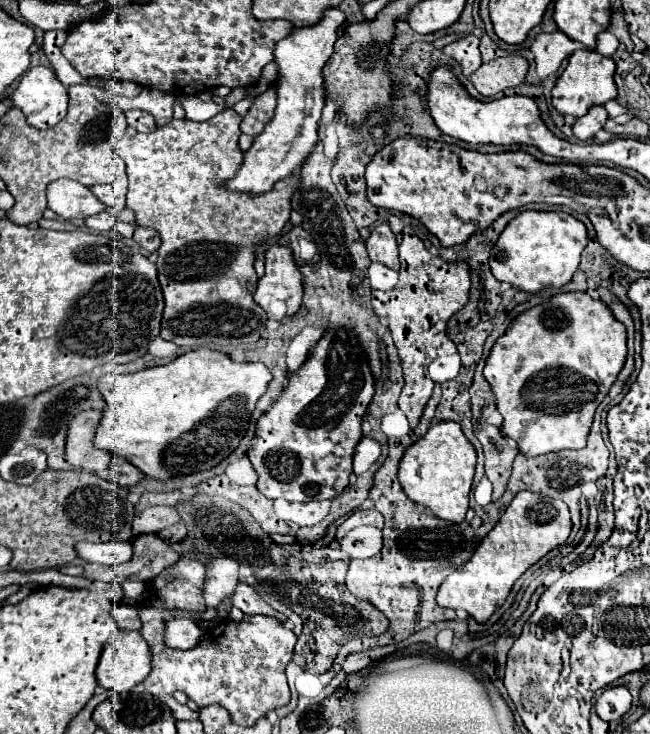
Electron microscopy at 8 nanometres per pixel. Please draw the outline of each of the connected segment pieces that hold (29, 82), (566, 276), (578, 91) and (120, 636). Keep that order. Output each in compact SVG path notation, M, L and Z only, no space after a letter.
M35 66L35 68L29 68L23 76L21 76L21 82L13 94L13 106L15 108L21 108L29 120L31 126L39 128L39 130L45 130L45 128L51 128L55 126L57 122L63 120L65 116L65 110L67 110L67 86L61 84L55 76L55 72L51 68L45 68L45 66Z
M525 210L517 214L497 238L489 254L489 266L499 282L535 294L543 288L565 286L579 268L581 252L587 244L587 228L563 210L537 212Z
M575 50L569 56L569 64L563 70L563 74L557 78L553 90L551 90L551 104L555 110L563 116L583 116L591 106L595 104L605 104L617 96L617 88L613 82L613 72L615 64L611 58L601 56L595 50Z
M119 630L107 642L97 664L99 686L129 692L151 672L151 648L137 630Z

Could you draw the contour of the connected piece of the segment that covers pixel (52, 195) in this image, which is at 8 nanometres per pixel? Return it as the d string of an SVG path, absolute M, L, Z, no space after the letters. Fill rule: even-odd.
M69 178L53 180L47 186L47 200L49 208L63 220L83 220L105 210L105 204L87 186Z

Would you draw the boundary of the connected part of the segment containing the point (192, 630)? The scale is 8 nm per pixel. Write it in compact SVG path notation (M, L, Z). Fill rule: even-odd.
M172 618L165 625L165 642L171 648L189 650L201 640L201 628L187 618Z

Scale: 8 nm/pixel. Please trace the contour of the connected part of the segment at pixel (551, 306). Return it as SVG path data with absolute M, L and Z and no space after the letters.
M587 292L555 294L547 302L519 314L509 324L507 332L497 338L483 368L483 376L497 402L497 410L503 416L501 432L515 440L519 452L525 456L539 456L563 448L583 448L595 410L625 364L625 342L625 326L615 320L605 302L591 298Z

